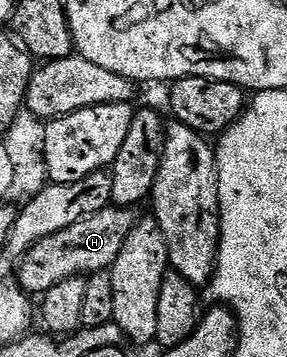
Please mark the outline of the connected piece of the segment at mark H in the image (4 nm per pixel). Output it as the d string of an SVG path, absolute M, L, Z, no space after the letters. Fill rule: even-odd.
M107 205L99 212L39 240L21 257L16 272L18 286L30 296L44 296L63 280L88 276L100 270L109 270L113 261L123 252L123 244L131 228L139 221L138 215L124 206Z

